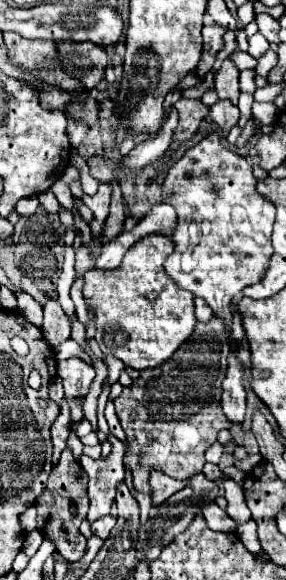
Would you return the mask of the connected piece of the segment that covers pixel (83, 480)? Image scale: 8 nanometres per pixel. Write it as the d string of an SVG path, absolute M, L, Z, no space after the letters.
M67 447L61 453L59 463L53 467L51 475L49 475L49 483L45 487L45 493L35 501L35 507L39 509L39 525L37 529L41 531L41 535L49 541L55 543L57 551L67 559L67 561L77 561L83 557L85 553L85 545L87 539L81 535L79 525L87 515L89 509L89 499L87 499L87 483L89 477L85 473L85 469L73 459L71 449Z

